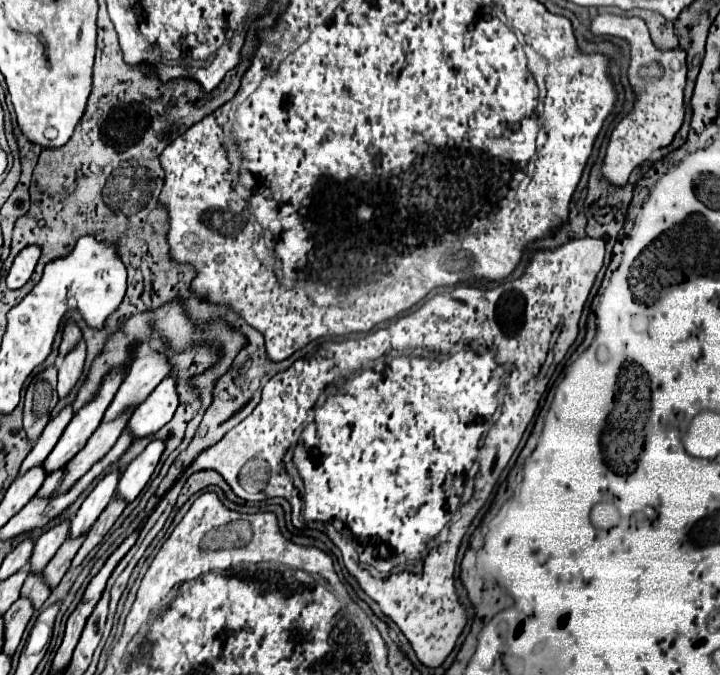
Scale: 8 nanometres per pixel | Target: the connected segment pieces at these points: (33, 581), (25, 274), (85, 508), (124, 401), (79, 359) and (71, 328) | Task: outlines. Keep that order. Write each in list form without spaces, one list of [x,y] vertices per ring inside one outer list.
[[[29,575],[25,585],[23,585],[23,591],[21,591],[21,597],[27,597],[31,599],[31,605],[35,607],[35,611],[45,603],[45,599],[49,597],[49,587],[43,583],[41,575]]]
[[[29,245],[29,247],[25,247],[25,249],[15,257],[15,261],[13,261],[11,269],[9,269],[9,275],[7,275],[7,279],[5,279],[9,289],[19,289],[19,287],[23,287],[23,285],[29,281],[33,269],[35,269],[35,265],[37,265],[39,255],[41,255],[39,247],[37,247],[37,245]]]
[[[109,473],[103,481],[97,483],[97,487],[89,493],[89,497],[83,501],[83,505],[79,507],[75,519],[71,521],[71,529],[69,529],[69,539],[77,539],[79,535],[85,535],[91,525],[95,523],[95,519],[101,515],[101,511],[107,507],[107,503],[111,501],[117,481],[119,481],[121,473]]]
[[[139,353],[139,359],[133,361],[131,371],[127,373],[125,381],[121,383],[111,407],[107,407],[103,415],[103,423],[117,419],[123,411],[135,409],[147,395],[161,383],[161,379],[169,373],[171,361],[159,353]]]
[[[81,341],[63,361],[63,365],[59,367],[59,385],[57,385],[57,393],[61,399],[65,399],[71,389],[77,385],[79,377],[83,375],[83,365],[85,365],[85,343]]]
[[[67,323],[67,325],[65,325],[65,331],[63,331],[63,341],[61,341],[61,345],[59,345],[59,357],[67,355],[67,351],[69,351],[71,347],[75,347],[75,343],[79,343],[81,339],[83,339],[81,329],[79,329],[75,323]]]

